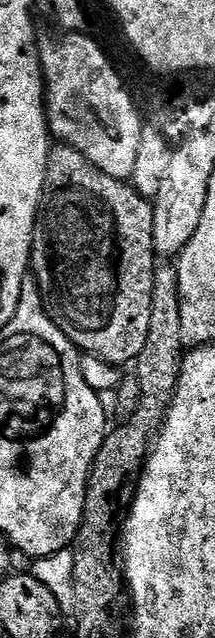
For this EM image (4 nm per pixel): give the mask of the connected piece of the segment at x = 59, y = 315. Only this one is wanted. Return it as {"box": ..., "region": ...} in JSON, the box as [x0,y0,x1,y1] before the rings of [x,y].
{"box":[30,146,157,365],"region":[[[52,146],[51,156],[47,162],[47,189],[43,192],[41,218],[37,224],[35,246],[31,249],[30,270],[43,293],[43,302],[47,304],[47,314],[63,330],[65,337],[69,337],[69,341],[75,343],[80,352],[96,355],[116,365],[124,365],[123,363],[134,364],[139,358],[141,349],[145,349],[145,341],[149,337],[149,321],[153,321],[153,281],[157,270],[157,256],[153,245],[154,212],[152,200],[135,190],[130,182],[109,177],[109,173],[105,173],[97,165],[90,163],[75,147]]]}

